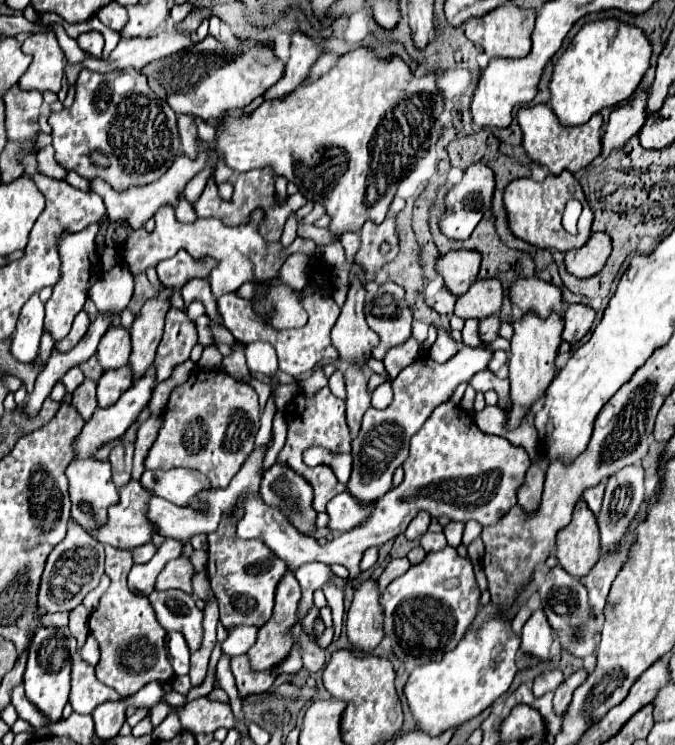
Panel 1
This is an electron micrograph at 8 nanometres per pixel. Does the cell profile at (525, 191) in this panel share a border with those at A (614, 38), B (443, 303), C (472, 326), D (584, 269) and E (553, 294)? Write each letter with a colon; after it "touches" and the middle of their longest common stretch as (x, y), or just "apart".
A: apart
B: apart
C: apart
D: touches (581, 246)
E: apart

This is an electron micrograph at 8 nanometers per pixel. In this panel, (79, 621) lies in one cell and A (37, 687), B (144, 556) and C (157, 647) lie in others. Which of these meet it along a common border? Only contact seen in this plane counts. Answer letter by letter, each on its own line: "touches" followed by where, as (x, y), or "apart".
A: touches (74, 636)
B: apart
C: touches (88, 623)

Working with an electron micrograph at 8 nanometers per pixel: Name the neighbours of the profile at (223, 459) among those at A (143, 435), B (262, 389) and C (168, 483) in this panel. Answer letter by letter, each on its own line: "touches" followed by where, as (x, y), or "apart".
A: touches (153, 442)
B: touches (257, 395)
C: touches (183, 467)

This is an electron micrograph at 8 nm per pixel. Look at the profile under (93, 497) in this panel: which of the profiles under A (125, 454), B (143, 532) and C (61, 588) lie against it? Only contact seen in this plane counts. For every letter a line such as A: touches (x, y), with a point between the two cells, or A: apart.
A: touches (111, 475)
B: touches (107, 512)
C: touches (80, 525)

